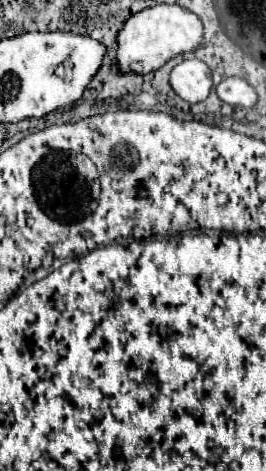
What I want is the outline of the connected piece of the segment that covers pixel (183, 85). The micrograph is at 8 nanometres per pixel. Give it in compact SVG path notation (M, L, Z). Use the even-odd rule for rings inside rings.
M197 58L183 60L171 72L171 86L183 100L197 104L205 100L213 88L211 70L205 62Z

